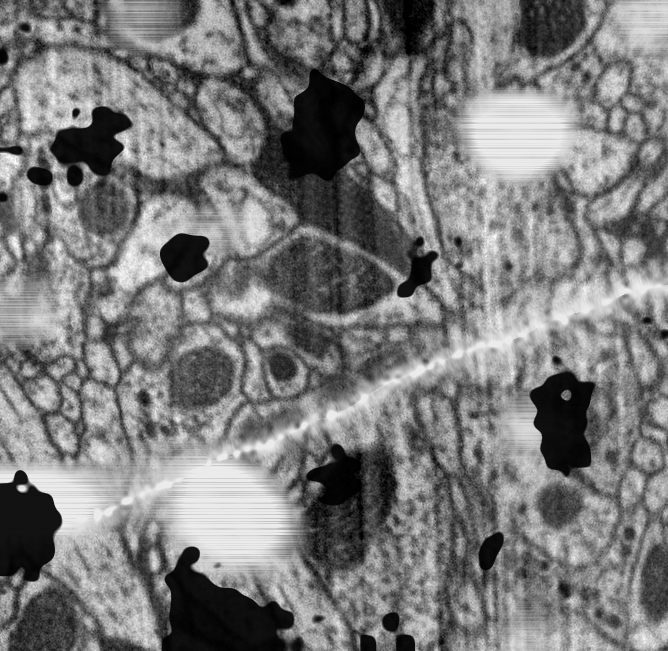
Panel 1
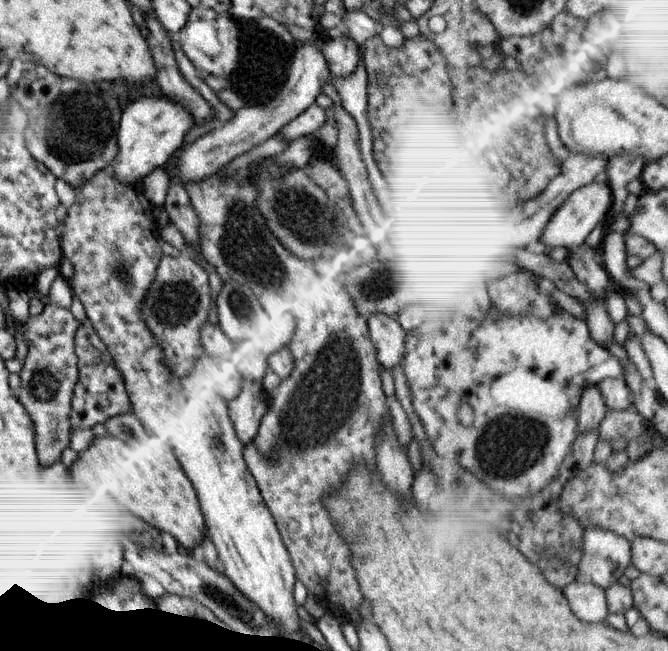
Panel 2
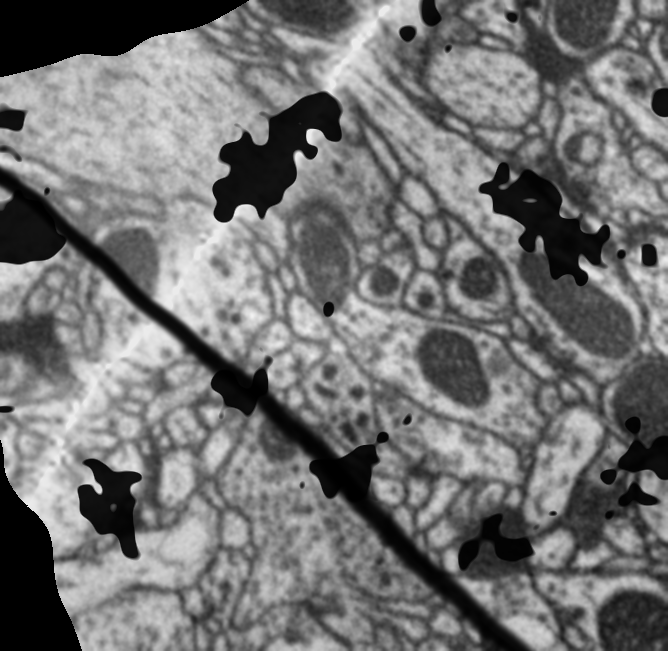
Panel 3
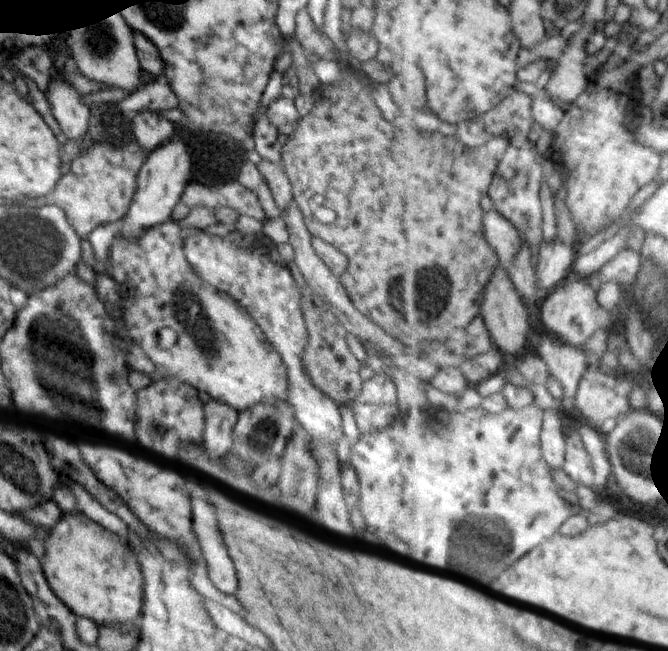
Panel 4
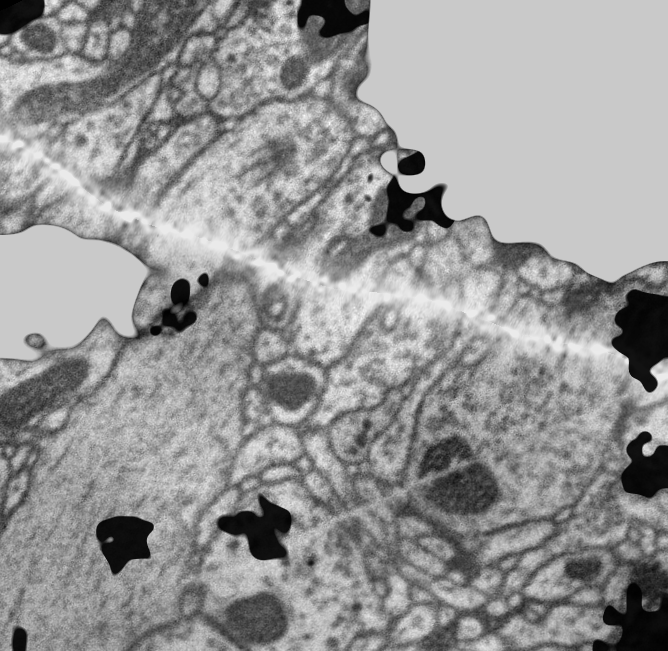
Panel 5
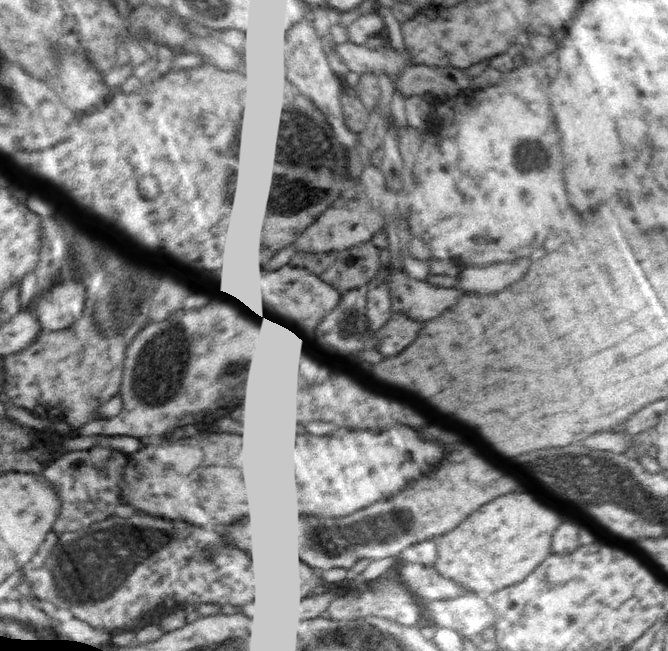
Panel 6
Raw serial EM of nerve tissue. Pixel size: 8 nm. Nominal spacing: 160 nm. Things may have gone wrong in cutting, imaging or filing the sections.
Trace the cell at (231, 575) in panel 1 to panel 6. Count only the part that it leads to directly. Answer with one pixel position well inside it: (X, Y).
(495, 548)

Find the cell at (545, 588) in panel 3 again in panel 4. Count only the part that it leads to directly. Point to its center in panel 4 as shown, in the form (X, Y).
(101, 46)

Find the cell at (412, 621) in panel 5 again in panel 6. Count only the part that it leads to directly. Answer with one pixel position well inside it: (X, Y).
(359, 58)

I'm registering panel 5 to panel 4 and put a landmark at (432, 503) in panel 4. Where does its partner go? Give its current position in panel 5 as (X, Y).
(271, 565)

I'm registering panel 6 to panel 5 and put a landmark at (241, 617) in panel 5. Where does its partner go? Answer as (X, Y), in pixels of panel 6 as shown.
(554, 167)

